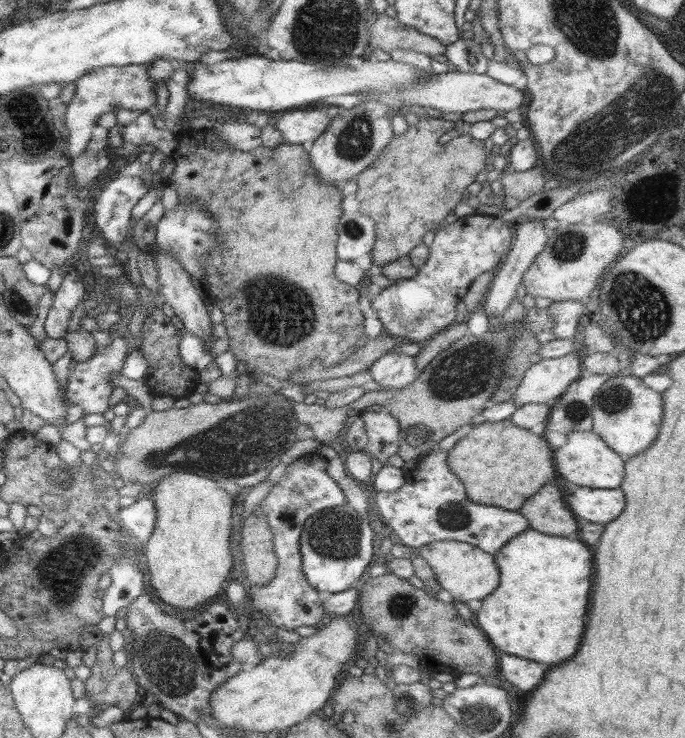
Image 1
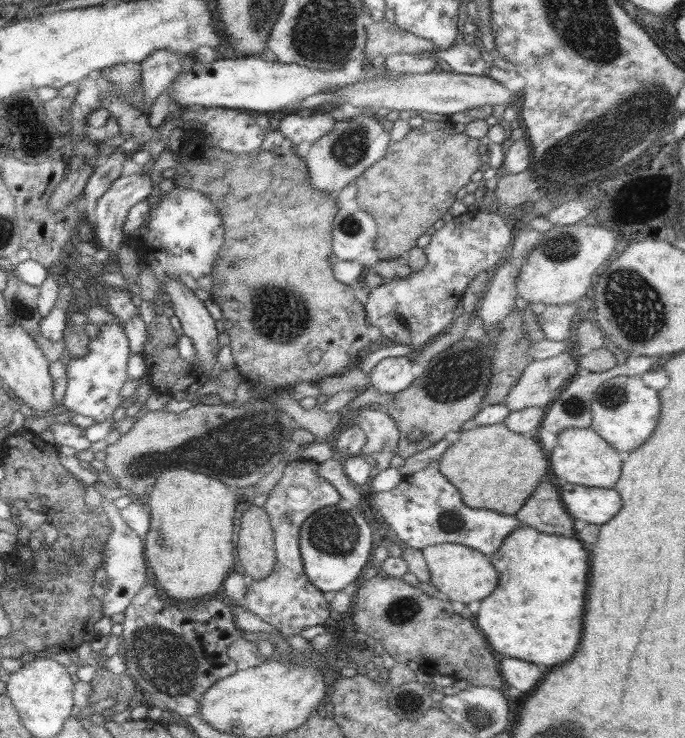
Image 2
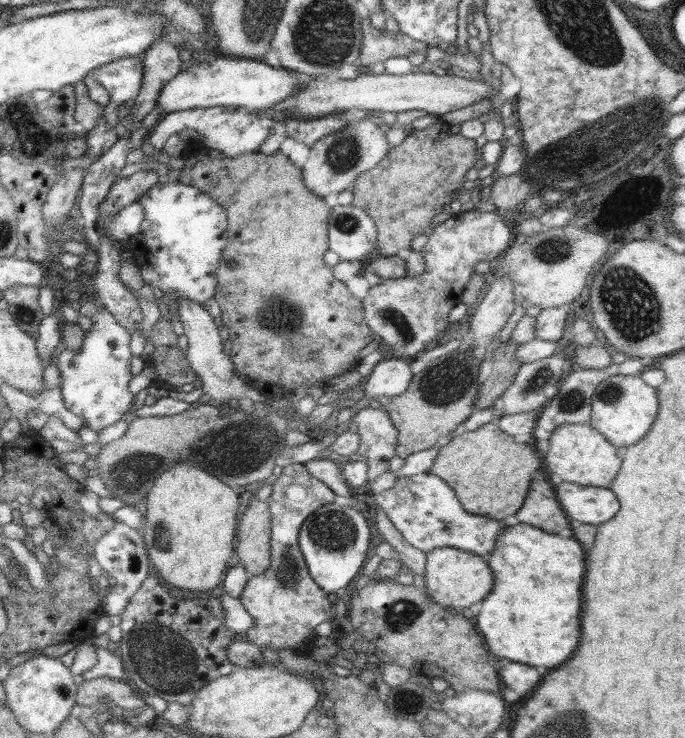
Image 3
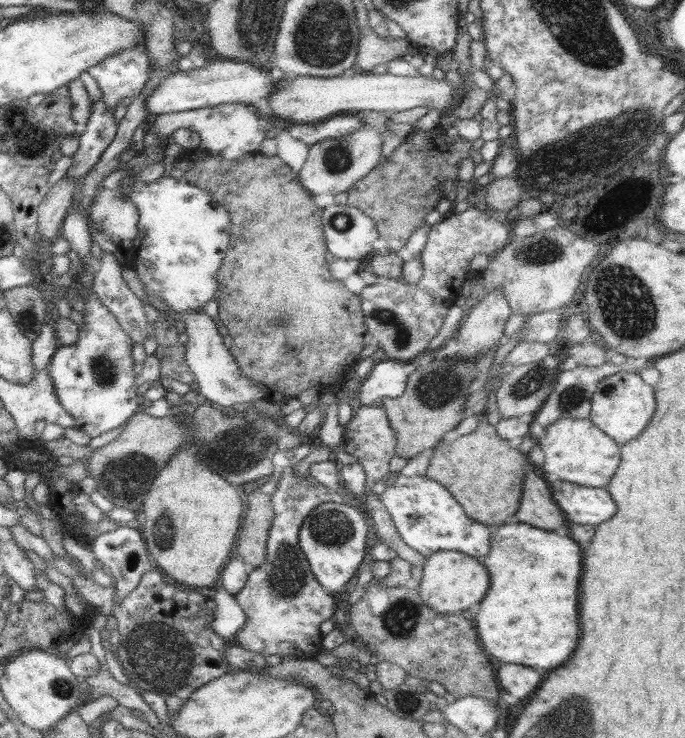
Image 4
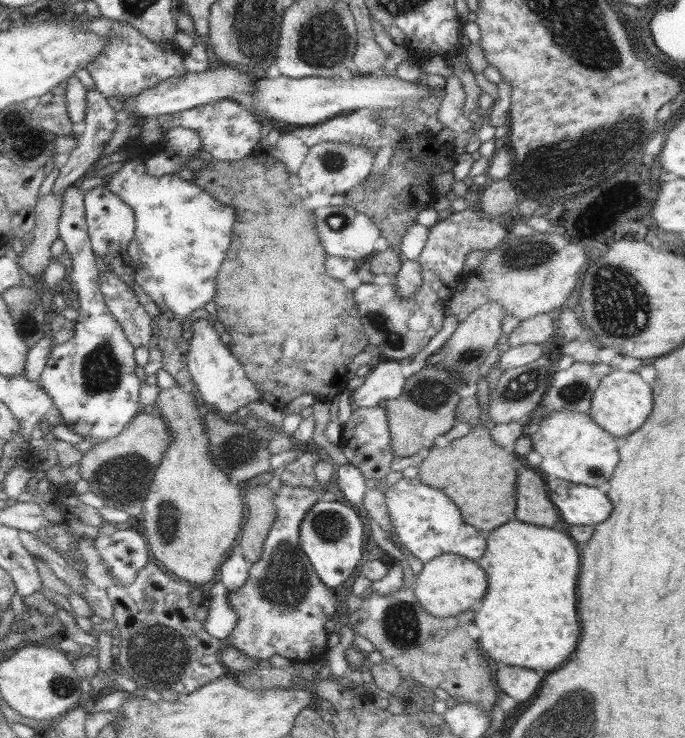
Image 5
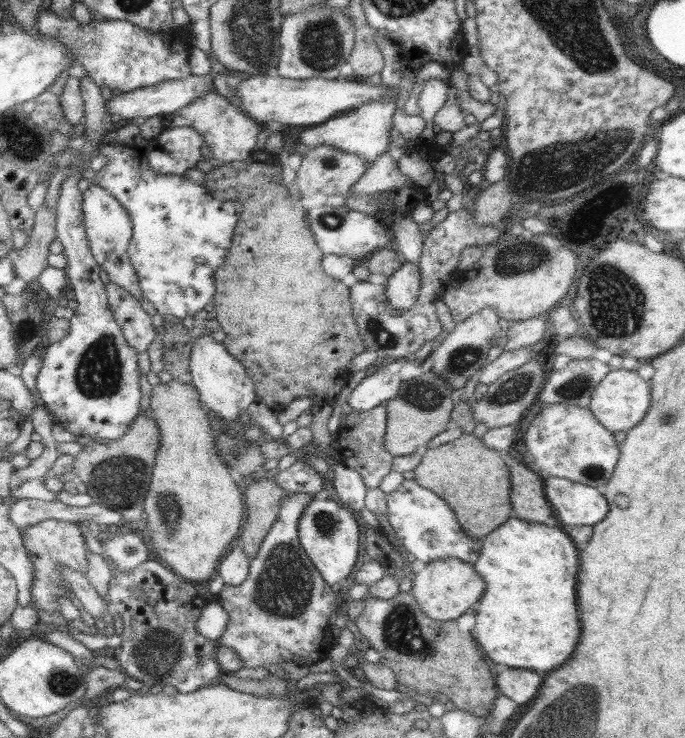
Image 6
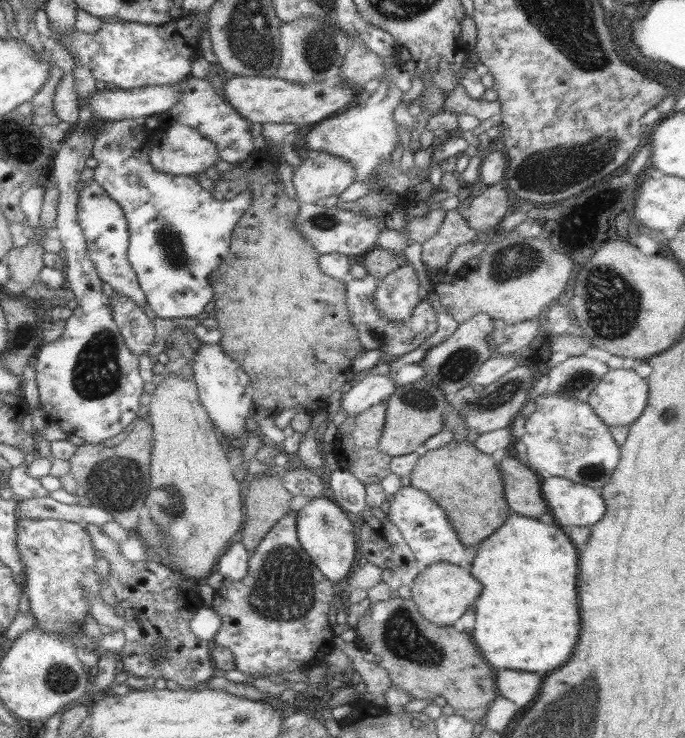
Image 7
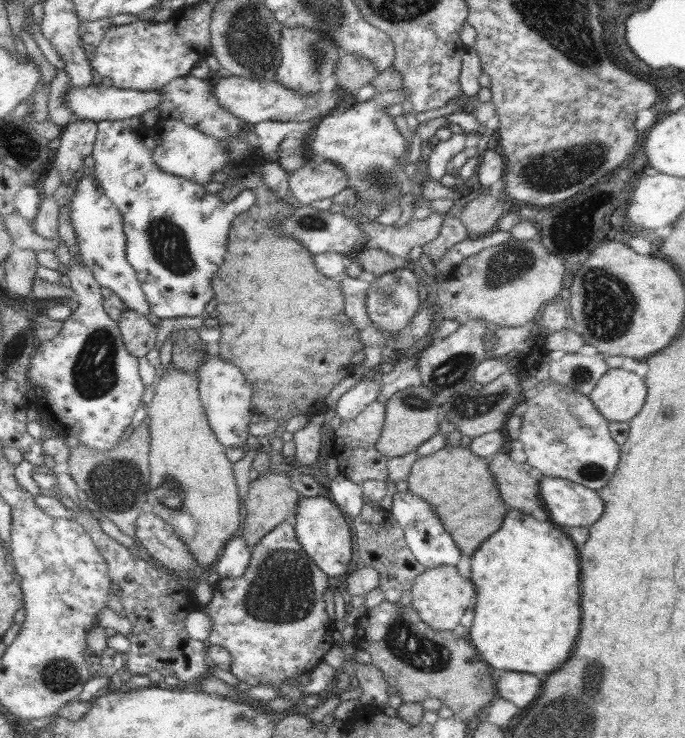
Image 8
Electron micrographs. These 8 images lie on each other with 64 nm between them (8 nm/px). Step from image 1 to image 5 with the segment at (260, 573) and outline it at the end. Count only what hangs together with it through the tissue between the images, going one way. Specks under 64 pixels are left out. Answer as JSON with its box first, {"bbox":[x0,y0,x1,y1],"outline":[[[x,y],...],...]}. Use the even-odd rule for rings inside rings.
{"bbox":[235,483,278,563],"outline":[[[259,483],[256,487],[244,486],[243,497],[248,506],[248,518],[242,528],[240,539],[236,540],[235,550],[251,563],[258,562],[267,535],[278,517],[274,506],[274,495],[266,484]]]}

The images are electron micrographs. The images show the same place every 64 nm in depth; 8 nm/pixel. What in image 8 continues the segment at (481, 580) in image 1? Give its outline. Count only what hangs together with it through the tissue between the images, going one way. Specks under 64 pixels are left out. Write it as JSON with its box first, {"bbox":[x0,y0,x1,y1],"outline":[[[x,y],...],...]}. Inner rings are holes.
{"bbox":[409,565,476,630],"outline":[[[452,565],[424,569],[414,579],[409,594],[412,597],[411,605],[420,615],[420,619],[436,630],[454,630],[460,624],[462,614],[476,604],[476,585],[469,578],[460,575],[458,568]]]}

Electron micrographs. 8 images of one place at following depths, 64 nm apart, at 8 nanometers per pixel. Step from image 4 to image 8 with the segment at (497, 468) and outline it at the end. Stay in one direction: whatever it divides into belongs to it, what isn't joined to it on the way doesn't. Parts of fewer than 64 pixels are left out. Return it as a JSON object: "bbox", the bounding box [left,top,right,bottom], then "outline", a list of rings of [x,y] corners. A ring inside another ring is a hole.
{"bbox":[407,444,508,554],"outline":[[[446,444],[428,456],[419,456],[407,478],[408,491],[432,505],[446,531],[466,554],[474,554],[480,543],[500,528],[508,512],[488,464],[489,458],[472,453],[469,446]]]}

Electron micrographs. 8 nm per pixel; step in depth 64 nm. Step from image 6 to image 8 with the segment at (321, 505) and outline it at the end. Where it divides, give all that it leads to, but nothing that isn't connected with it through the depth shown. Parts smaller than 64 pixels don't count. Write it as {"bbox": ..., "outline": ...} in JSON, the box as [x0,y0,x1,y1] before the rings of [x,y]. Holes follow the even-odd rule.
{"bbox":[293,496,352,582],"outline":[[[310,496],[298,500],[293,517],[295,534],[305,553],[316,563],[316,566],[327,574],[333,582],[341,582],[352,560],[352,531],[344,513],[323,496]]]}

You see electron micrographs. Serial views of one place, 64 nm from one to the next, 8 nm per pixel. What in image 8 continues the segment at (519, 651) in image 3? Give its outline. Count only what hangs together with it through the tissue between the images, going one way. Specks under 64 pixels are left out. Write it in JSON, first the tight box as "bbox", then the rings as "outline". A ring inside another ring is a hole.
{"bbox":[470,507,580,674],"outline":[[[508,507],[507,516],[503,524],[496,532],[493,532],[472,554],[470,581],[476,585],[476,618],[474,618],[474,626],[470,632],[470,640],[472,644],[476,644],[478,652],[482,654],[482,660],[486,660],[490,666],[498,668],[498,670],[514,670],[514,672],[530,672],[530,674],[548,674],[556,668],[562,666],[562,660],[566,662],[566,658],[570,656],[570,650],[574,648],[574,642],[578,638],[580,632],[580,564],[578,560],[579,551],[574,548],[575,544],[571,542],[571,538],[562,530],[561,527],[554,525],[550,520],[536,520],[526,512],[520,512],[516,508]]]}

